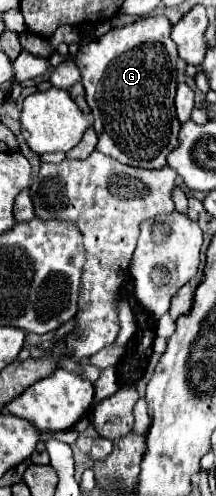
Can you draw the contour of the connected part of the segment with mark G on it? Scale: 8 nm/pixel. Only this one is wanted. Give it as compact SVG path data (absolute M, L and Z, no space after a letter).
M166 16L138 18L80 46L74 56L62 56L57 51L50 56L52 66L64 60L76 62L94 116L94 130L100 138L96 148L122 164L164 168L170 148L178 144L180 122L174 110L178 50L170 38L170 30L172 24Z

